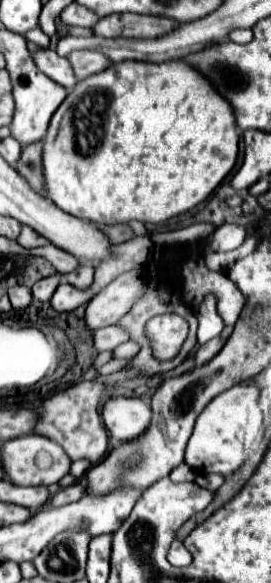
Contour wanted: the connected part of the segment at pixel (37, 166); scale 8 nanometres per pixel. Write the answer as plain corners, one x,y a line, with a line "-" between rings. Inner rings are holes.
34,142
34,144
26,146
22,150
22,156
20,156
16,168
36,192
46,194
42,188
42,142

